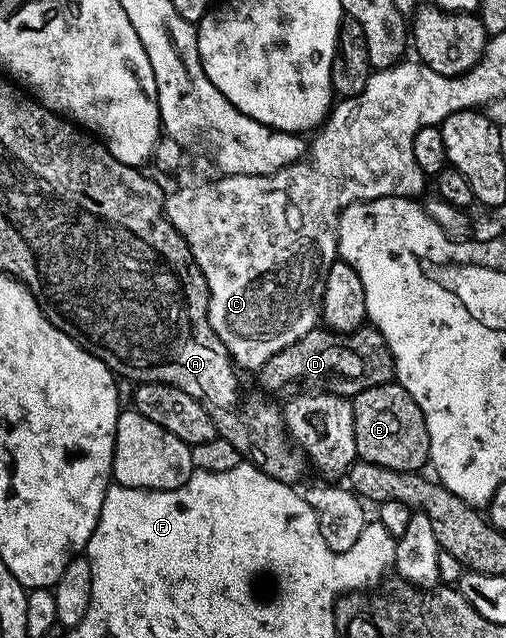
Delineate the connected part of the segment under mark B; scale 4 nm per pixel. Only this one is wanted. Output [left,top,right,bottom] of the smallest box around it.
[354,381,430,472]

